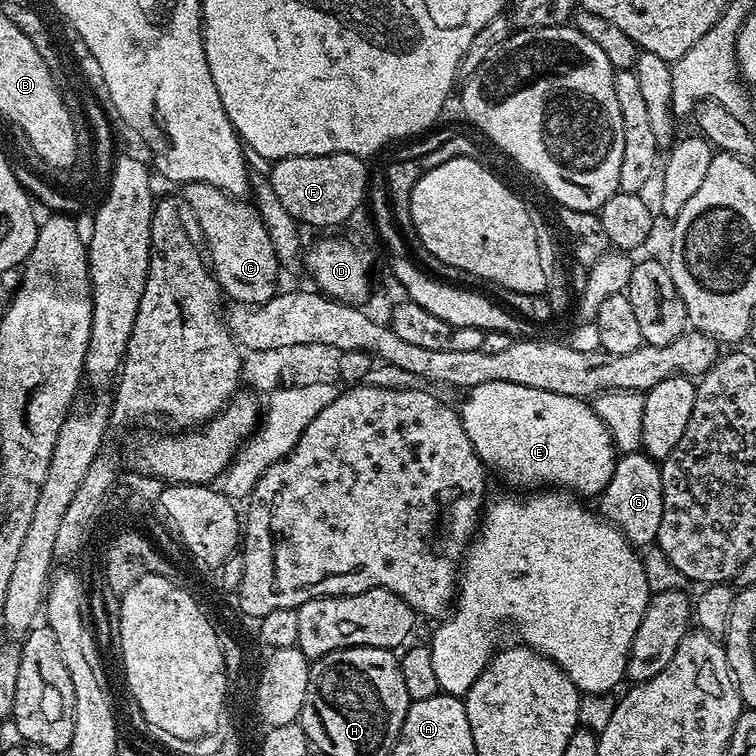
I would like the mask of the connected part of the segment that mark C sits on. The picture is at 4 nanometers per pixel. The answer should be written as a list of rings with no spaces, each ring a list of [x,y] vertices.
[[[185,184],[182,192],[185,200],[183,203],[186,208],[188,203],[188,208],[204,235],[203,247],[223,295],[227,299],[229,296],[229,301],[237,304],[264,304],[277,295],[276,275],[280,276],[282,271],[270,244],[270,236],[253,205],[220,192],[209,184]]]

